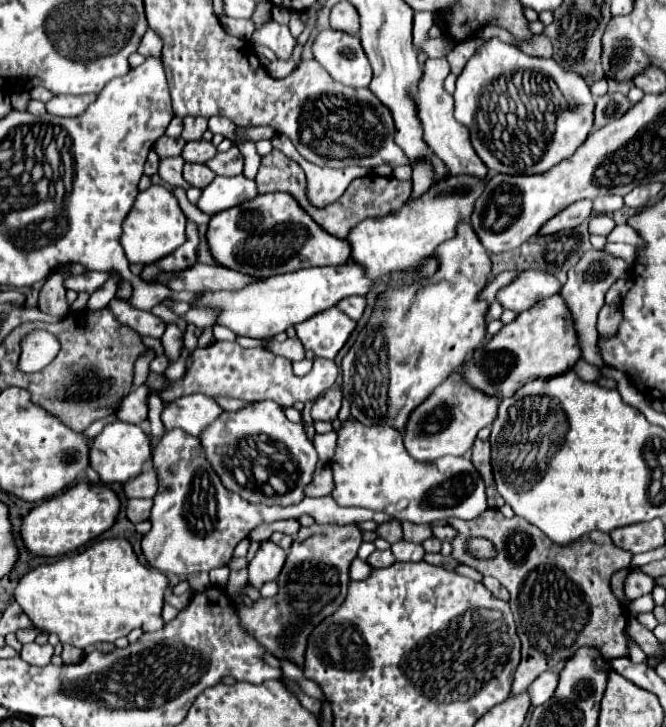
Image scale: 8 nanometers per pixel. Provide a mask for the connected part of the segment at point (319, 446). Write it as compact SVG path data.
M329 431L329 433L323 433L323 435L315 435L315 449L317 449L319 459L323 463L327 463L333 457L335 445L337 445L337 433L335 431Z

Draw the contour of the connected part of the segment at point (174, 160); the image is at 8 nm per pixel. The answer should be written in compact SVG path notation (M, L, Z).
M165 157L159 163L159 177L173 187L179 185L187 189L189 183L183 179L183 165L185 165L183 157Z

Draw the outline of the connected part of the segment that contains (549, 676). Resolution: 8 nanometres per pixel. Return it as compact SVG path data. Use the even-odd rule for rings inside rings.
M551 671L541 673L529 687L529 695L531 695L533 707L543 705L545 701L549 701L553 697L555 689L557 689L557 683L559 683L559 675L557 673L551 673Z

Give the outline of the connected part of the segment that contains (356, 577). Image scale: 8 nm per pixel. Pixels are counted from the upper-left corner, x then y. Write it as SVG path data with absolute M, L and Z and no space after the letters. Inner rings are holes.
M355 559L355 561L351 561L349 573L351 573L351 581L363 581L363 579L367 579L371 575L371 567L365 561Z

